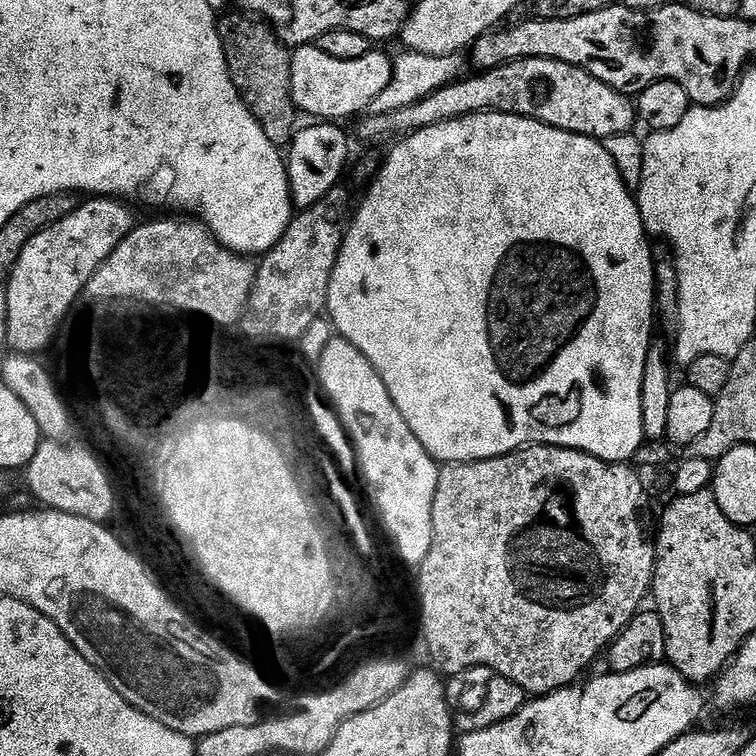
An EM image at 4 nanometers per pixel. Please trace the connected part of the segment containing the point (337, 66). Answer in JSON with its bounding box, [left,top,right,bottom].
[290,46,392,122]

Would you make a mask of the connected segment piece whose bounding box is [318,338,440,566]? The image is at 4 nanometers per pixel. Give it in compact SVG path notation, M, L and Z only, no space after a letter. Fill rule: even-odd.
M333 338L325 347L318 367L324 371L324 384L332 392L332 400L340 407L344 424L352 428L356 436L356 448L360 448L360 460L364 460L364 472L376 487L376 500L384 513L378 517L384 524L390 539L396 543L396 552L412 566L419 566L426 558L432 541L432 511L434 490L438 490L440 468L414 438L414 430L406 426L406 418L398 414L390 390L378 378L374 366L355 348L349 340Z

